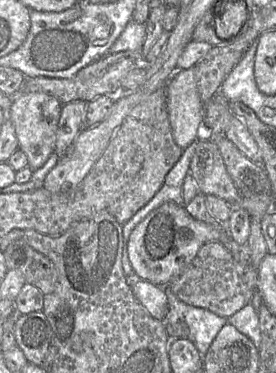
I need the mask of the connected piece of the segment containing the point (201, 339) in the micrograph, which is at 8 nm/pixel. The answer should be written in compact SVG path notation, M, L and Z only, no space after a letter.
M169 285L162 287L168 301L168 313L164 320L169 322L185 322L189 339L204 357L212 341L227 323L227 318L200 307L188 305L181 301Z

